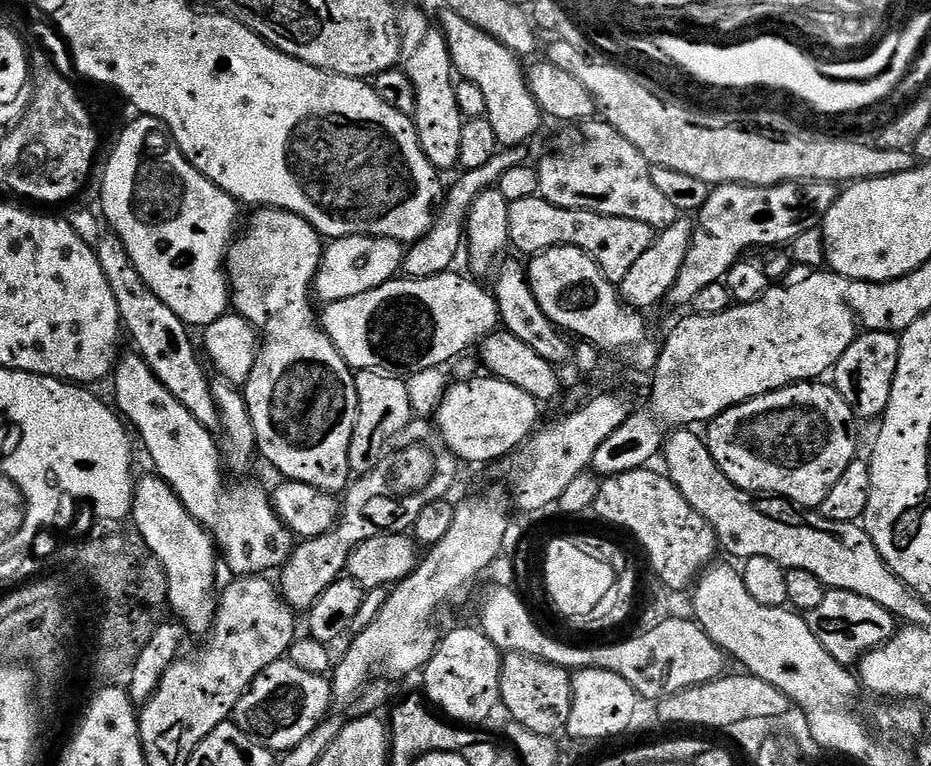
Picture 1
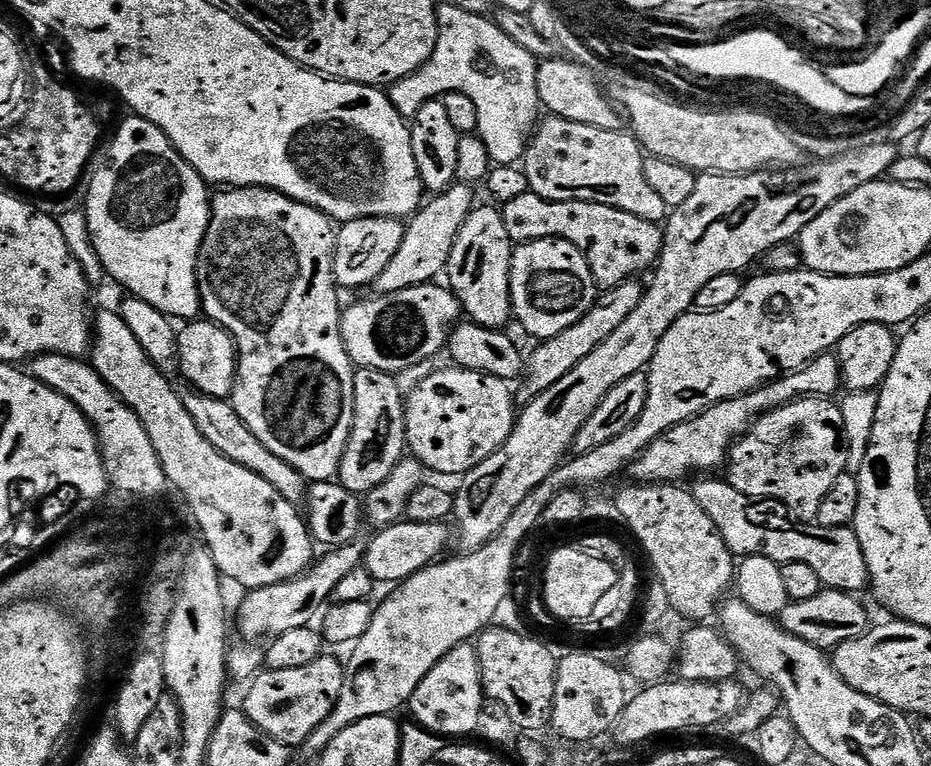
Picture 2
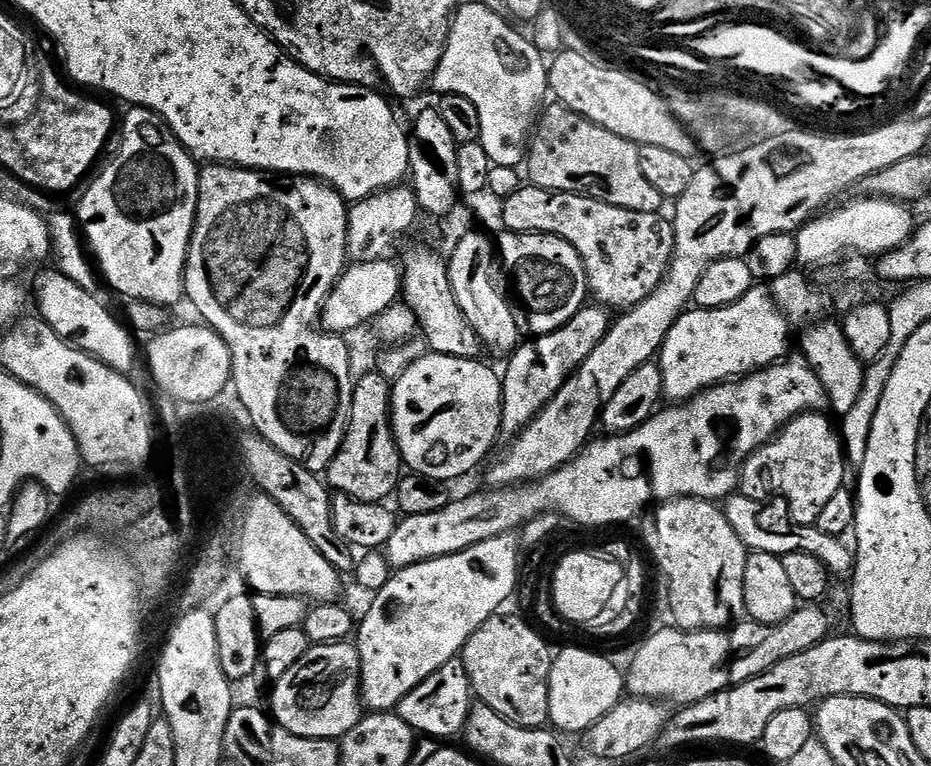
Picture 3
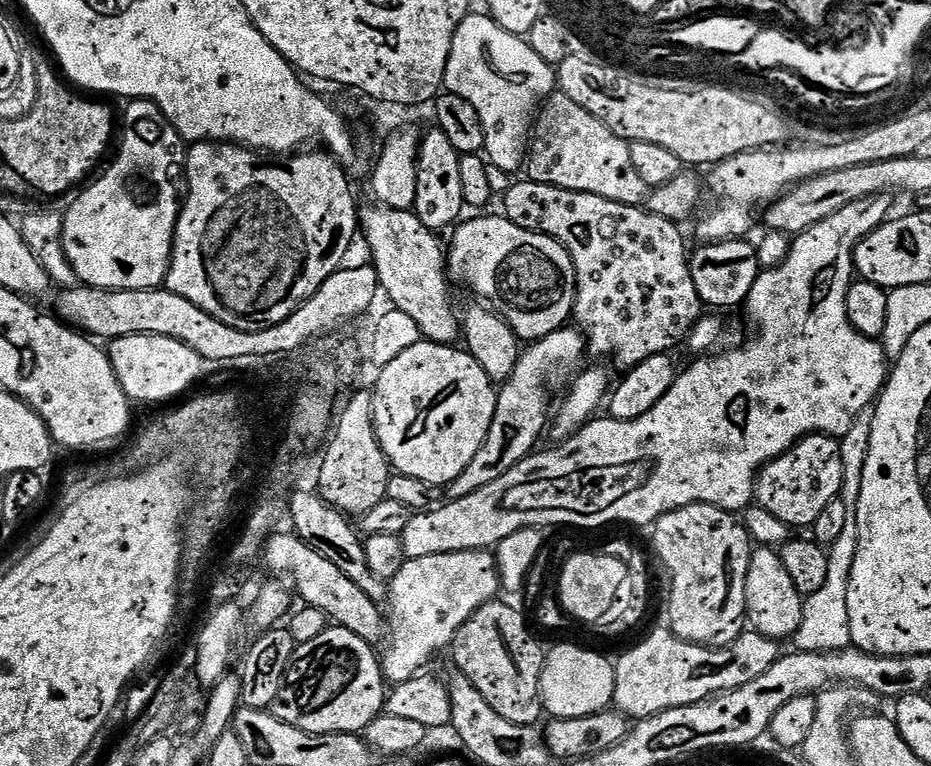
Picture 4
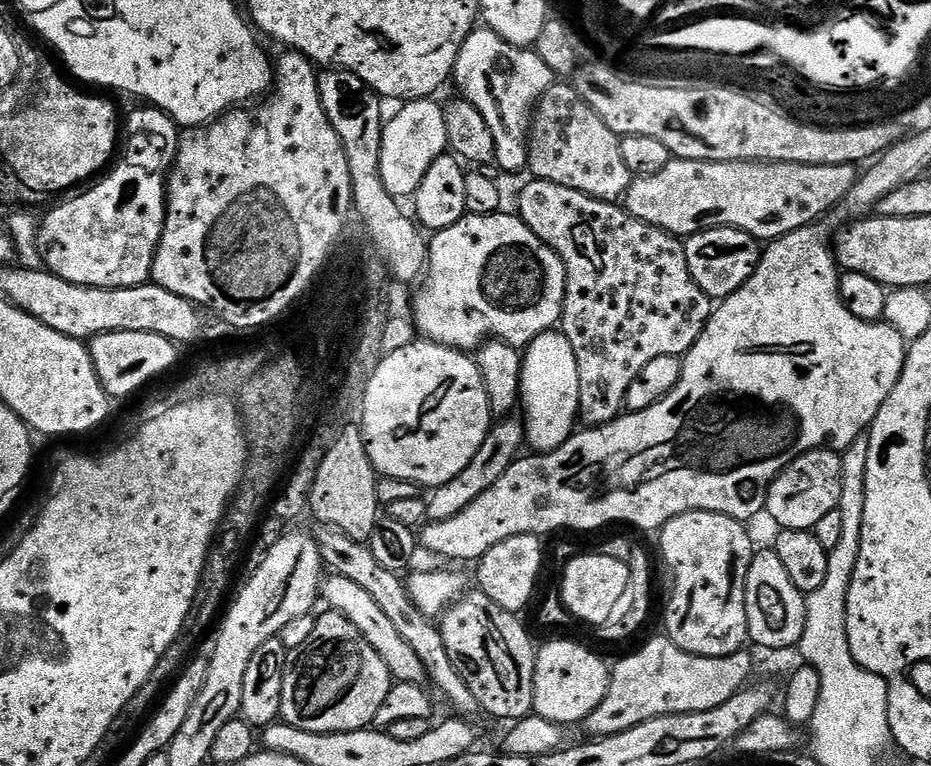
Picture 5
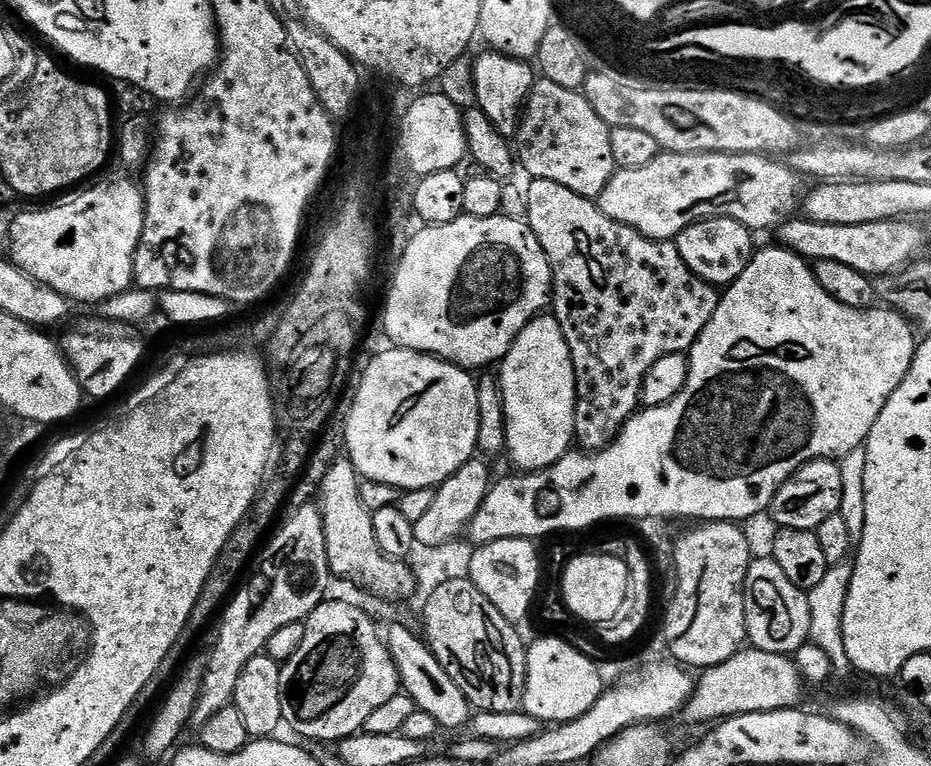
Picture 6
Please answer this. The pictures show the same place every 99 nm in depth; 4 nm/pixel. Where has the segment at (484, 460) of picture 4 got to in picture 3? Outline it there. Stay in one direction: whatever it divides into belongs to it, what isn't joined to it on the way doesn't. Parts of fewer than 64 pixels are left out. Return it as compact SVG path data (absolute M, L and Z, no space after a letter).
M585 306L574 314L570 322L566 322L558 330L545 336L528 338L520 347L507 357L505 368L502 368L502 422L500 435L505 441L511 442L530 426L533 418L549 404L562 390L568 378L594 354L594 346L606 338L610 327L609 311L602 306Z

